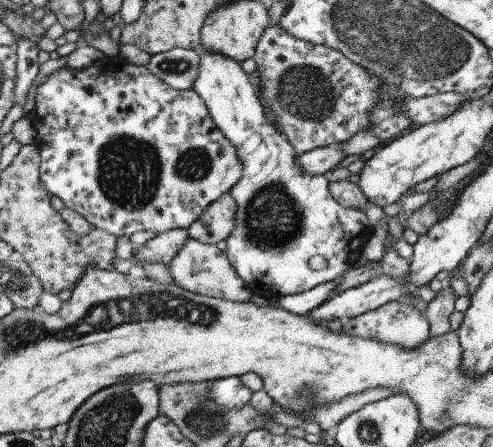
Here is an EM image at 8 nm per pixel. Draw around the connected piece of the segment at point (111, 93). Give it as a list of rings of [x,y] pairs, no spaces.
[[[108,59],[102,67],[94,67],[90,64],[81,70],[59,68],[46,77],[46,81],[36,89],[34,109],[31,114],[32,126],[36,135],[33,144],[39,148],[39,178],[50,196],[55,195],[64,204],[64,208],[74,210],[88,221],[92,229],[104,230],[115,238],[121,235],[129,236],[134,232],[148,230],[155,234],[166,233],[173,229],[185,229],[190,227],[198,219],[198,216],[222,194],[228,193],[229,189],[240,179],[242,166],[237,158],[234,146],[220,133],[214,125],[204,102],[198,94],[188,88],[187,90],[175,90],[157,78],[147,66],[137,66],[128,60],[122,61],[118,67],[118,59]]]

